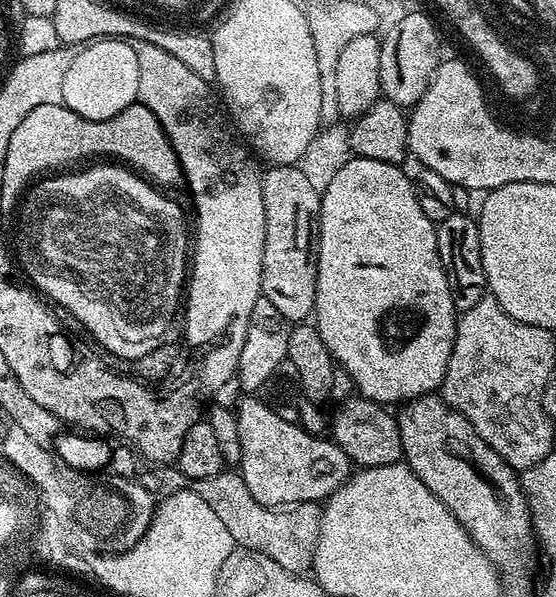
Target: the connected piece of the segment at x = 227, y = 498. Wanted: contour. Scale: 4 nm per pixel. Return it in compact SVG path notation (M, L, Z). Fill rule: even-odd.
M231 471L214 474L214 478L202 478L191 481L190 491L198 494L210 510L230 530L233 545L249 548L251 552L266 554L270 562L282 566L282 570L293 574L304 574L311 569L314 554L320 537L319 503L293 504L282 508L267 508L262 502L254 502L250 490L243 486L232 488Z

